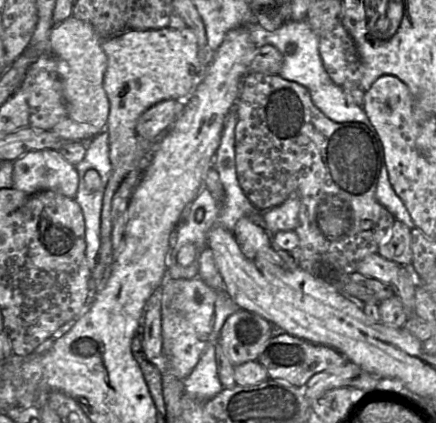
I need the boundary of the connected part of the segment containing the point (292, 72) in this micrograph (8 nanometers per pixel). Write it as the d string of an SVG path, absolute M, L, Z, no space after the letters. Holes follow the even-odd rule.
M290 19L283 22L279 29L266 33L263 44L274 46L283 55L283 65L278 75L285 80L296 82L307 88L312 103L328 119L336 123L359 122L373 128L363 107L349 104L343 87L334 84L328 76L319 53L319 39L306 20L296 21ZM289 43L294 43L297 47L292 54L286 52L286 46Z

